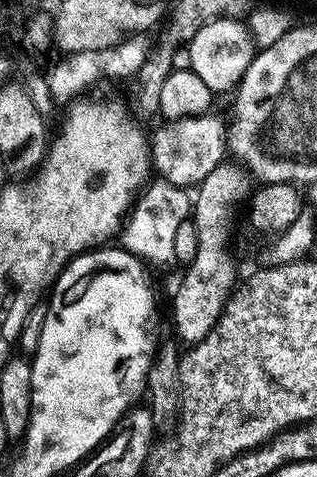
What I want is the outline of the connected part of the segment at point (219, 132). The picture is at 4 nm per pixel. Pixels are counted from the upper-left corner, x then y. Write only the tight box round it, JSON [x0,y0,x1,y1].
[150,115,227,188]

